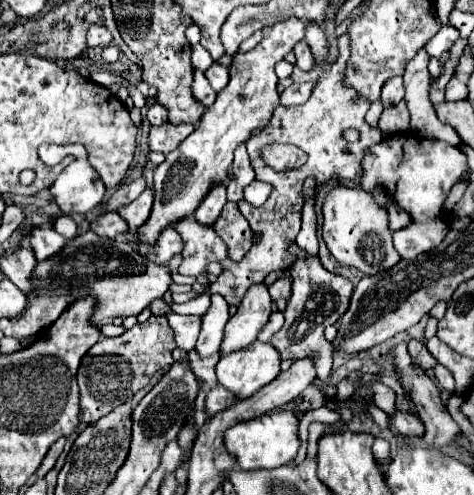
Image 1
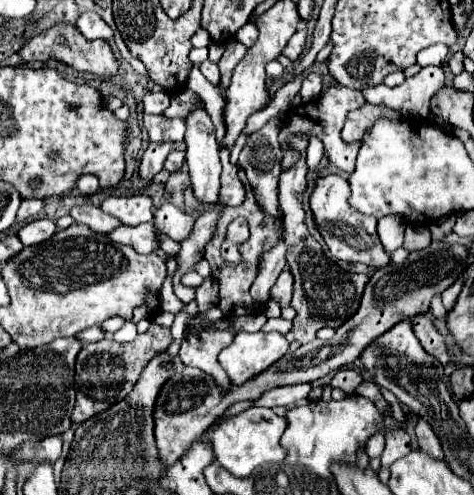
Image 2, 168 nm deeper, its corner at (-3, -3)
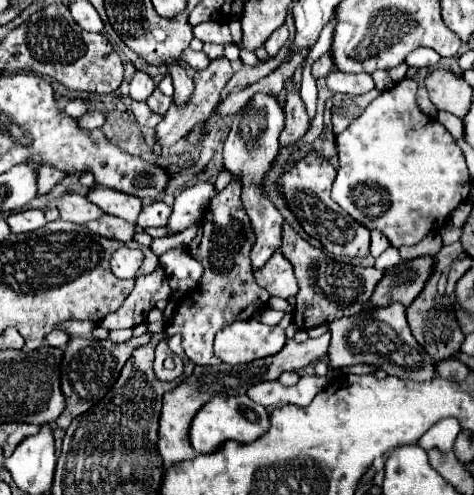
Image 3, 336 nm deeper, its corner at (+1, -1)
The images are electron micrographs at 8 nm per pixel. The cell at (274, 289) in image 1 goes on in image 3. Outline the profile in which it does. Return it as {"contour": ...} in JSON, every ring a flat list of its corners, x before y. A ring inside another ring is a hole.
{"contour":[[280,250,272,254,272,258,254,272,254,280,258,286,270,292,270,296,290,298,298,294,298,282,292,272,292,264,282,256]]}

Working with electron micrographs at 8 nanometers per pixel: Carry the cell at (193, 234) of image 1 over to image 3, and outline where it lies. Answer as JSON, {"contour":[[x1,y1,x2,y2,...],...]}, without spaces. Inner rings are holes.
{"contour":[[150,202,142,206,142,212,138,216,138,226,164,226,170,218,170,206,166,202]]}

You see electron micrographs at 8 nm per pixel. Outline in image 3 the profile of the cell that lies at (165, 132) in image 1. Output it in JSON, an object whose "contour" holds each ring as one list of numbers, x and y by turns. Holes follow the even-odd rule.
{"contour":[[132,102,130,106,132,106,132,114,134,114,136,122,142,124,142,126,150,126,150,128,152,128,152,126,156,126,156,124,162,120,162,116,160,116,160,114,154,114,154,112,148,108,146,102]]}

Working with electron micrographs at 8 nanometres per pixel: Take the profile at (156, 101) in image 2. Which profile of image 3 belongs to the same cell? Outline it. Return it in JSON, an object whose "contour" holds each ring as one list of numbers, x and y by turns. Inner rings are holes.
{"contour":[[142,70,134,72,134,76,130,80,130,96,134,100,144,102,154,92,154,88,156,88,156,84,154,84,154,80,146,72,142,72]]}

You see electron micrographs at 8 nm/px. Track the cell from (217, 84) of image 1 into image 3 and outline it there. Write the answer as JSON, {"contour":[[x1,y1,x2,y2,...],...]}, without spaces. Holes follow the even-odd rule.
{"contour":[[186,48,186,52,182,52,182,62,186,62,192,70,204,70,210,64,210,58,204,52,194,52,192,48]]}

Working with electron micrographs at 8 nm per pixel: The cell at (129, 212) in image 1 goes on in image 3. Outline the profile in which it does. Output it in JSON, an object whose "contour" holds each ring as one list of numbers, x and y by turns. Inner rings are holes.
{"contour":[[94,184,88,192,88,198,106,214,124,218,132,224,136,224,138,212,142,210,142,200,138,200,136,196,130,194,122,194,122,192,114,192,110,188,102,188,98,184]]}

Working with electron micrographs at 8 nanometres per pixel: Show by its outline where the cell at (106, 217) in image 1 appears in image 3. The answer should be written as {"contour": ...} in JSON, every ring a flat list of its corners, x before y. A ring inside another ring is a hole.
{"contour":[[78,194,60,196,56,200,56,208,60,210,62,220,68,220,74,224,86,224,102,216,102,210,96,204,92,204,86,196,78,196]]}

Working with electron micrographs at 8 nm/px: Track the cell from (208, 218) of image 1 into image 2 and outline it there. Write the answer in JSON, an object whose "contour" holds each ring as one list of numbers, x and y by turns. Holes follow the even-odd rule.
{"contour":[[204,106,196,108,188,118,186,118,186,162,190,168,190,182,192,182,192,192,202,208,214,206,218,202,218,186,220,186,220,158,218,158,218,142,214,136,214,124,210,120,210,114,204,110]]}

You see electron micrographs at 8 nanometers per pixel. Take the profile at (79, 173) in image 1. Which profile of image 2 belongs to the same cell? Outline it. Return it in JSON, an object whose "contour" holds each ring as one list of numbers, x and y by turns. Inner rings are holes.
{"contour":[[84,174,78,178,76,182,76,188,80,190,82,196,90,196,90,194,96,194,100,190,100,184,98,184,98,178,92,176,92,174]]}

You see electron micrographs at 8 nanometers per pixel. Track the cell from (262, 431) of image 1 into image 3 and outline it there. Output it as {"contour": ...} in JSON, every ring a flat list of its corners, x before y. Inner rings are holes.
{"contour":[[246,394,242,396,212,396,194,416,190,422,190,444,198,454,210,454,214,452,224,440,238,440,238,442,250,442,260,438,266,428,270,426,268,412,264,406,252,402]]}

